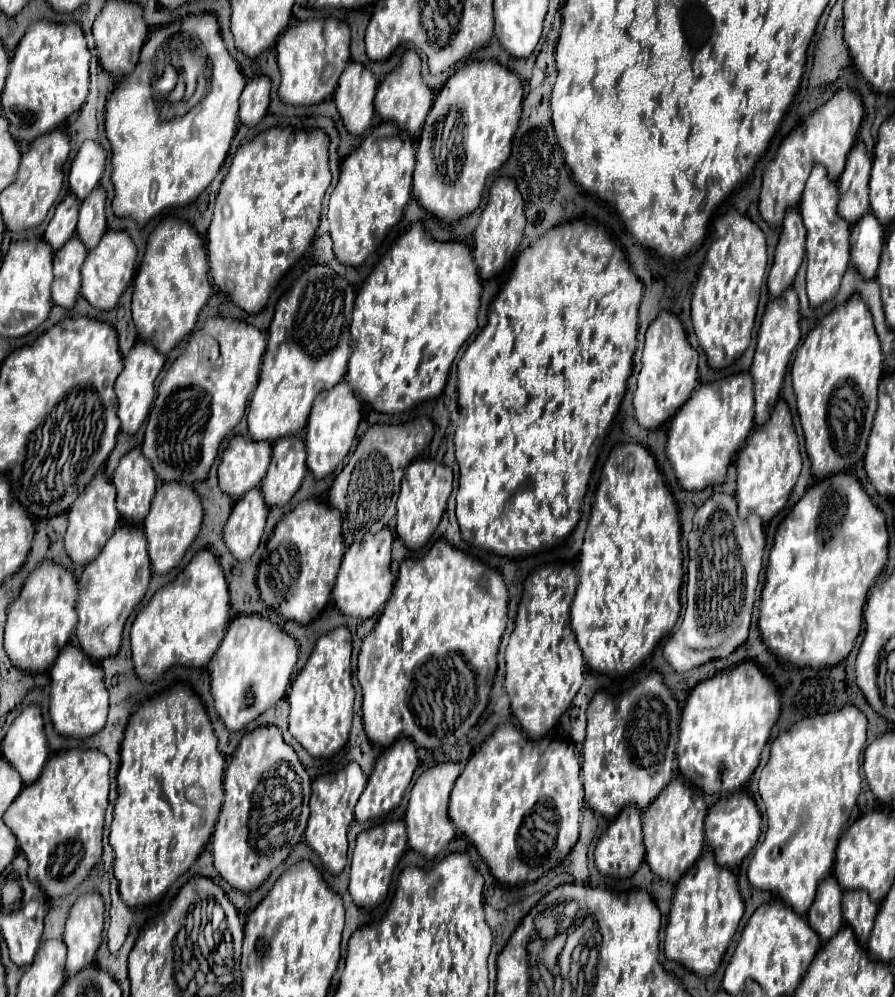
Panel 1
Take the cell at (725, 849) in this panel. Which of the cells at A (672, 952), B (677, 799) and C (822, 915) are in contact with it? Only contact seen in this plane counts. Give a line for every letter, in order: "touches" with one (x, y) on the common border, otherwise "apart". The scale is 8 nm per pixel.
A: touches (719, 863)
B: touches (704, 828)
C: apart

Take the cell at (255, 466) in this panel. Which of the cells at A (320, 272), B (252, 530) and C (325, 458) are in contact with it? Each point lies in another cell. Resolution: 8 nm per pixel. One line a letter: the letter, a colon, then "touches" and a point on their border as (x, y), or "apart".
A: touches (259, 441)
B: touches (246, 492)
C: apart

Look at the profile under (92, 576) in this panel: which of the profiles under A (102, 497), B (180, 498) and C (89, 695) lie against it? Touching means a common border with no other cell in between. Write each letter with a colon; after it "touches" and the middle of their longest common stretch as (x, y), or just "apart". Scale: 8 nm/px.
A: touches (102, 548)
B: touches (147, 549)
C: touches (88, 656)

